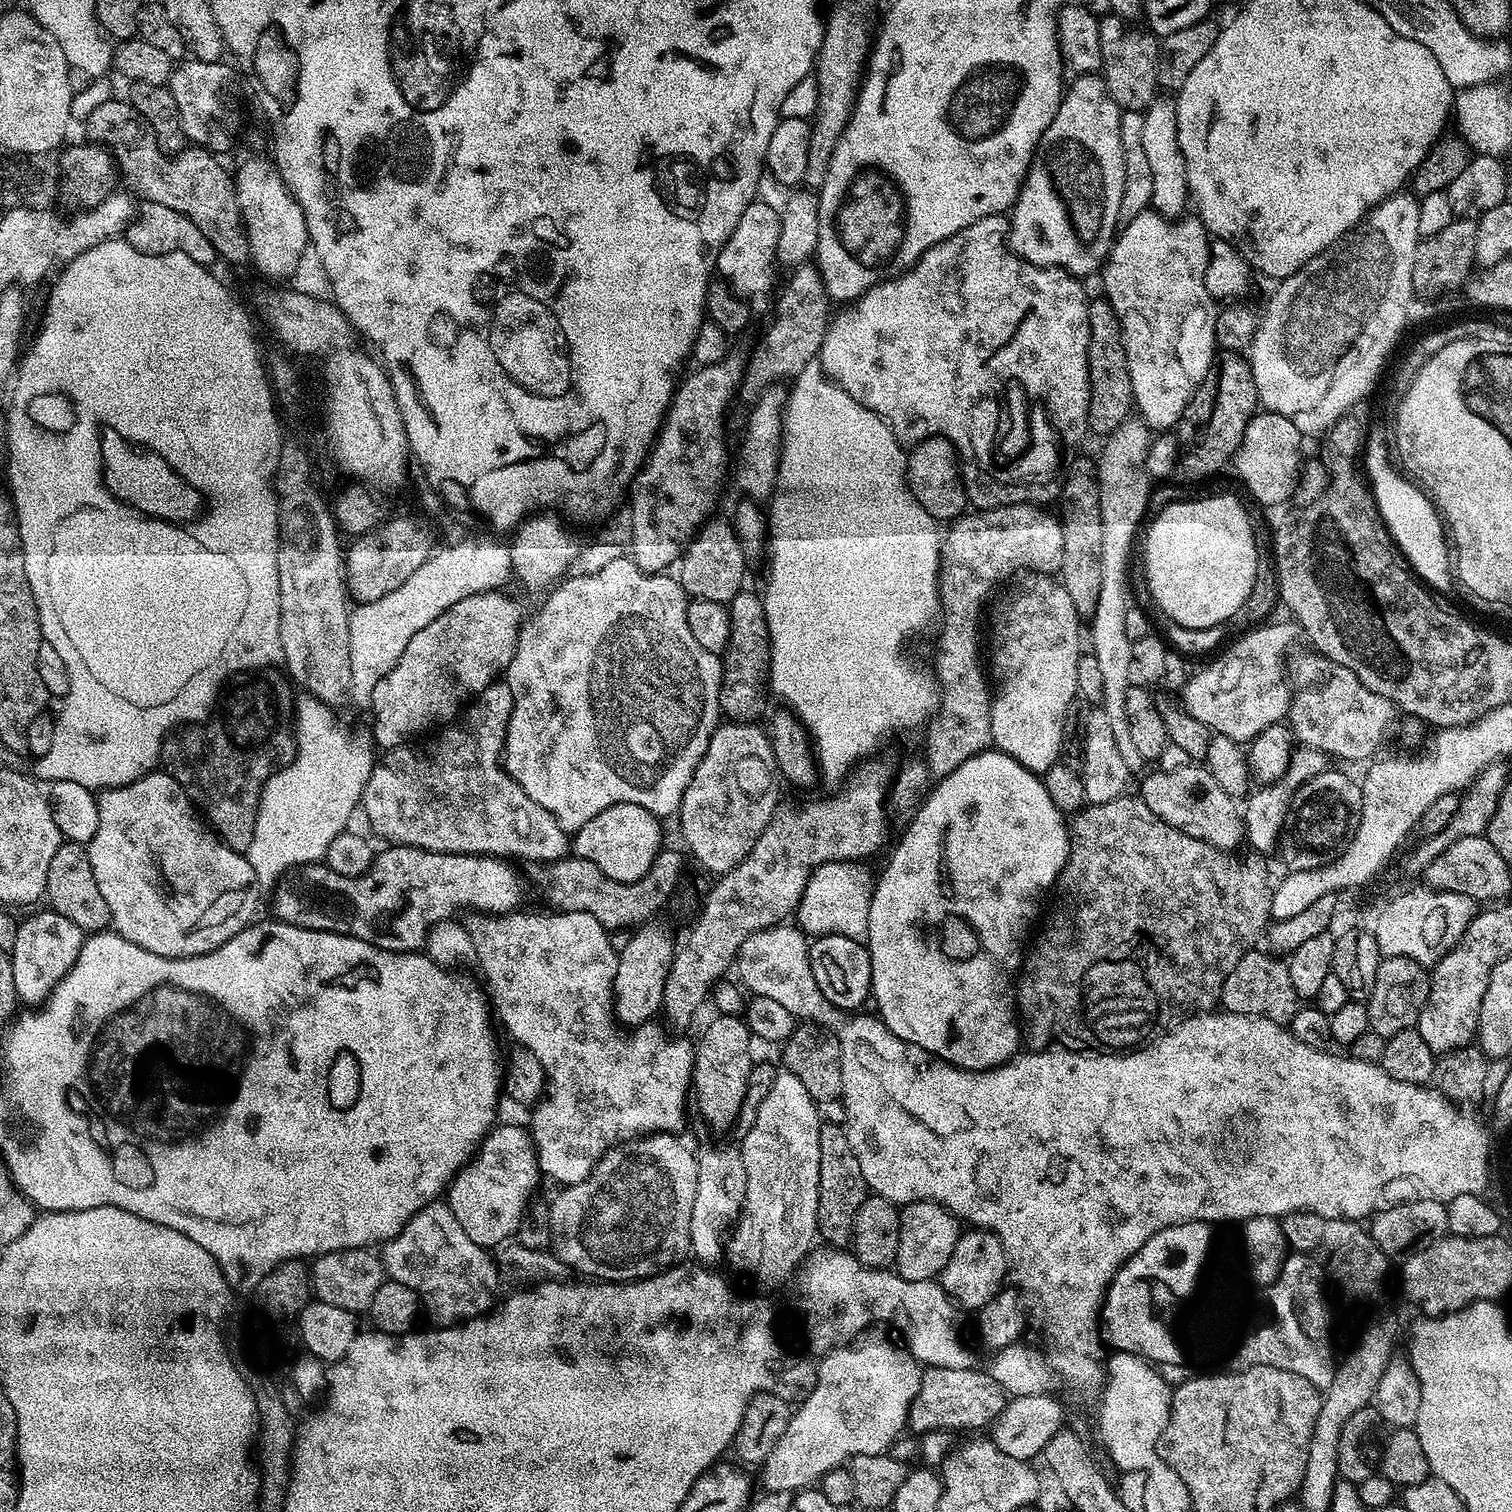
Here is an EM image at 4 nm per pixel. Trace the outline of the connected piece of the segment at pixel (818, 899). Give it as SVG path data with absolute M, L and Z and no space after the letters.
M844 861L826 863L813 869L796 911L797 923L807 935L840 936L861 942L867 939L872 888L867 885L868 876L864 867L860 862Z

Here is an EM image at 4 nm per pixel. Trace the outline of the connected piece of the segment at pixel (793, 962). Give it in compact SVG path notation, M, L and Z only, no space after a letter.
M788 926L764 928L742 942L738 953L739 983L752 996L776 999L785 1010L796 1016L797 1021L832 1026L838 1010L822 994L822 990L818 990L818 982L814 982L814 970L810 970L808 957L809 941L799 927L784 927Z

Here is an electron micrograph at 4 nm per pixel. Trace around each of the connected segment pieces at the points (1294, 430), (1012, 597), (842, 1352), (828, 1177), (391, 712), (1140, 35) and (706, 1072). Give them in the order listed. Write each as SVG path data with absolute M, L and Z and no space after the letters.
M1257 411L1242 434L1242 442L1234 457L1236 476L1260 504L1284 504L1293 499L1300 480L1302 433L1290 418L1277 412Z
M1024 574L1013 579L1008 586L1004 592L1004 617L992 624L992 668L990 664L990 672L994 677L992 744L999 751L1017 760L1024 768L1043 774L1051 764L1061 759L1064 719L1078 696L1076 687L1078 658L1082 654L1080 648L1082 616L1076 612L1070 595L1067 594L1061 581L1051 575Z
M857 1343L855 1346L845 1346L843 1348L834 1348L821 1359L824 1361L819 1361L816 1389L814 1389L809 1396L805 1396L799 1407L793 1411L785 1433L780 1436L780 1440L773 1446L772 1453L763 1460L762 1467L760 1468L762 1469L760 1472L760 1480L764 1483L764 1486L762 1486L764 1492L791 1492L795 1494L807 1489L809 1486L815 1485L820 1477L826 1475L831 1468L839 1468L847 1465L853 1456L879 1456L887 1453L889 1449L901 1439L902 1433L900 1433L900 1431L905 1431L908 1423L908 1411L920 1389L920 1381L922 1379L921 1365L912 1357L911 1352L899 1343L896 1343L897 1345L859 1344L860 1343Z
M821 1123L818 1138L818 1162L820 1163L820 1181L818 1182L818 1222L816 1230L819 1239L825 1245L836 1250L849 1247L854 1226L854 1214L858 1214L858 1206L870 1194L866 1178L862 1178L862 1166L858 1166L858 1158L854 1150L850 1150L848 1135L839 1123Z
M504 590L479 592L462 598L454 602L454 606L450 606L441 616L434 618L430 626L422 626L422 630L418 630L418 634L410 638L394 670L390 670L390 674L386 674L386 678L382 678L378 686L374 686L370 705L372 732L381 744L381 749L399 748L407 741L404 740L407 736L412 736L415 732L427 733L433 726L451 721L469 701L493 684L499 677L496 676L499 672L501 675L508 669L518 646L526 611L524 612L523 606L514 597L507 596L506 593Z
M1115 14L1107 15L1099 17L1103 82L1120 109L1126 112L1143 113L1144 109L1149 108L1158 96L1156 79L1158 78L1160 40L1153 36L1151 31L1143 27L1136 28L1140 26L1131 20L1125 20L1124 17Z
M719 1015L715 1022L704 1026L700 1034L694 1046L696 1050L692 1072L694 1102L696 1100L703 1120L712 1129L718 1132L726 1129L729 1131L736 1123L752 1073L754 1063L752 1035L741 1017L722 1015Z

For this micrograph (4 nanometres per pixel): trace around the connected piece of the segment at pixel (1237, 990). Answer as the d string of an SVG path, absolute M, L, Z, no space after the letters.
M1267 950L1244 953L1238 966L1234 966L1230 974L1226 974L1226 982L1220 991L1220 1004L1225 1012L1266 1018L1281 1026L1291 1025L1298 1007L1298 997L1294 990L1294 982L1290 982L1287 963Z

